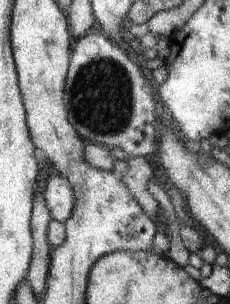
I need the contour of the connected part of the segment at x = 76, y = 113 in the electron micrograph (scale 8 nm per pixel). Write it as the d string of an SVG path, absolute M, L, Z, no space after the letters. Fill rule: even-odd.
M88 34L71 49L63 92L67 119L85 142L120 148L129 156L149 156L156 150L156 106L152 87L139 66L104 34Z

